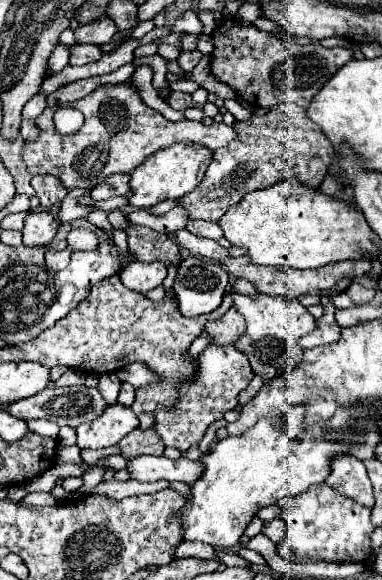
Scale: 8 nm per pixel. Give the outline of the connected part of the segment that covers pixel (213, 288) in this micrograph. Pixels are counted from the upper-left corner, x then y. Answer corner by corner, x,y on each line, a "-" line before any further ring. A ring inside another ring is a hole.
188,256
180,262
174,280
178,310
182,316
202,316
216,310
230,286
228,272
210,258

